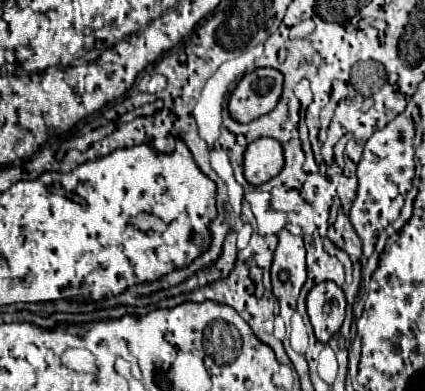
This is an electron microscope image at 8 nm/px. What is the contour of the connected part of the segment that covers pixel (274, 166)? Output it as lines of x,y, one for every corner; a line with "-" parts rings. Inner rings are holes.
272,137
252,141
244,155
244,177
252,185
262,185
276,177
284,167
284,149

